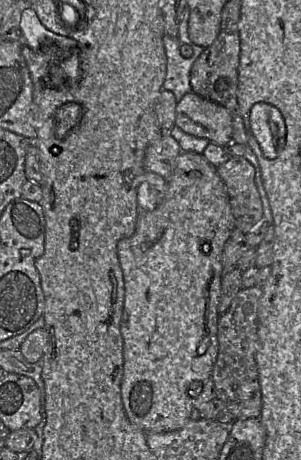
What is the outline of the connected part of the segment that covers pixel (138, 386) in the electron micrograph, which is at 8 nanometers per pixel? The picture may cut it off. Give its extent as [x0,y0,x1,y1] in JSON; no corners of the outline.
[117,152,235,433]

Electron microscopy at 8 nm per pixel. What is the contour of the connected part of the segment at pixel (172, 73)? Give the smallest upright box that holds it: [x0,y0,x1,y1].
[163,35,205,102]

